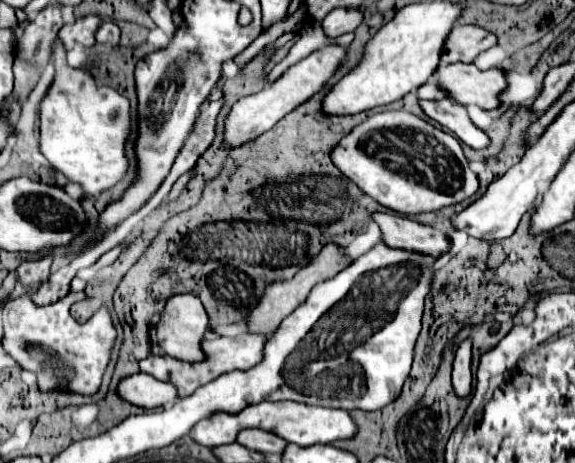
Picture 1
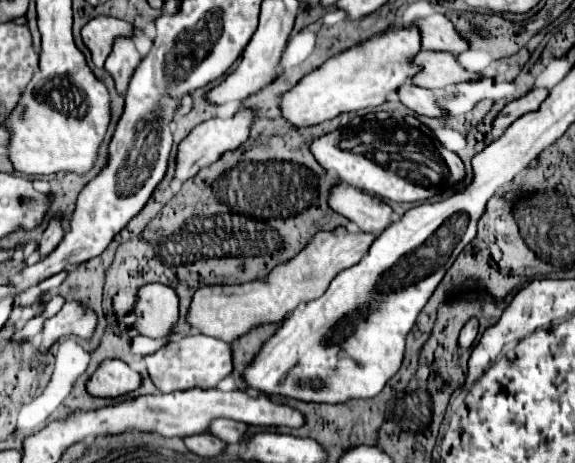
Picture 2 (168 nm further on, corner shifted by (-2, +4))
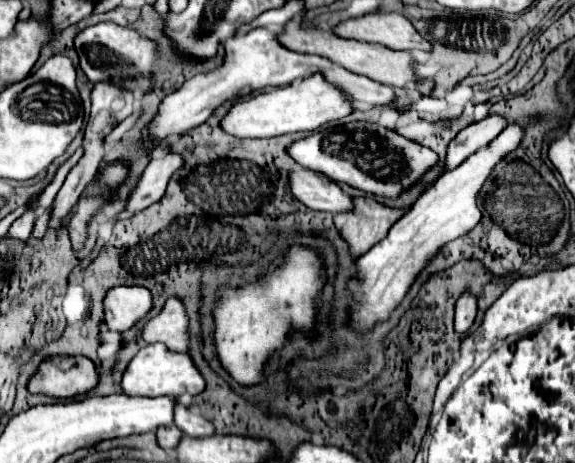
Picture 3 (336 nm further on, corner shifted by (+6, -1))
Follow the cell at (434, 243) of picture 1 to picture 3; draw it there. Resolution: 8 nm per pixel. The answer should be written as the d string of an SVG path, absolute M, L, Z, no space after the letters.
M297 168L291 172L291 190L297 200L301 200L307 208L319 210L319 212L351 212L353 200L347 196L339 184L329 180L323 174L317 174L307 168Z

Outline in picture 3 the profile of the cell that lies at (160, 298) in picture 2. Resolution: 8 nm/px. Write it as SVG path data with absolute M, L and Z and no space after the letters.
M117 286L105 298L105 324L109 330L127 332L153 308L153 294L143 286Z

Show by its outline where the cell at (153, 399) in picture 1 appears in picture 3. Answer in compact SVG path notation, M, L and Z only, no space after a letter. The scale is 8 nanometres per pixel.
M73 356L73 358L51 358L39 366L39 374L35 374L29 382L31 392L41 392L55 398L73 398L87 394L99 384L99 372L97 366L85 358L85 356Z

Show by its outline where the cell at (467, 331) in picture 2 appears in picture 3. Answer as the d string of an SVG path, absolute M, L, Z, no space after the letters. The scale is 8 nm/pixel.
M463 294L457 300L457 308L455 308L455 332L463 334L471 328L471 324L475 322L475 314L477 314L477 300L471 294Z

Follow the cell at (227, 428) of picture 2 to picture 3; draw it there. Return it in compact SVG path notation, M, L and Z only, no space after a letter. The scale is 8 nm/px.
M177 404L175 408L175 426L191 438L205 438L215 434L215 426L207 418L203 418L195 410L185 408L183 404Z

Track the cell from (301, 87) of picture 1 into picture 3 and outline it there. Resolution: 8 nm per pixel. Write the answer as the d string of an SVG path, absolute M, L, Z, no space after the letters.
M167 152L163 158L157 156L149 162L149 166L145 168L145 174L137 186L137 190L133 192L129 206L123 214L119 214L119 220L129 218L141 210L145 210L147 206L155 204L157 200L163 198L169 180L173 178L175 172L179 172L179 168L183 168L183 156L179 156L177 152Z

